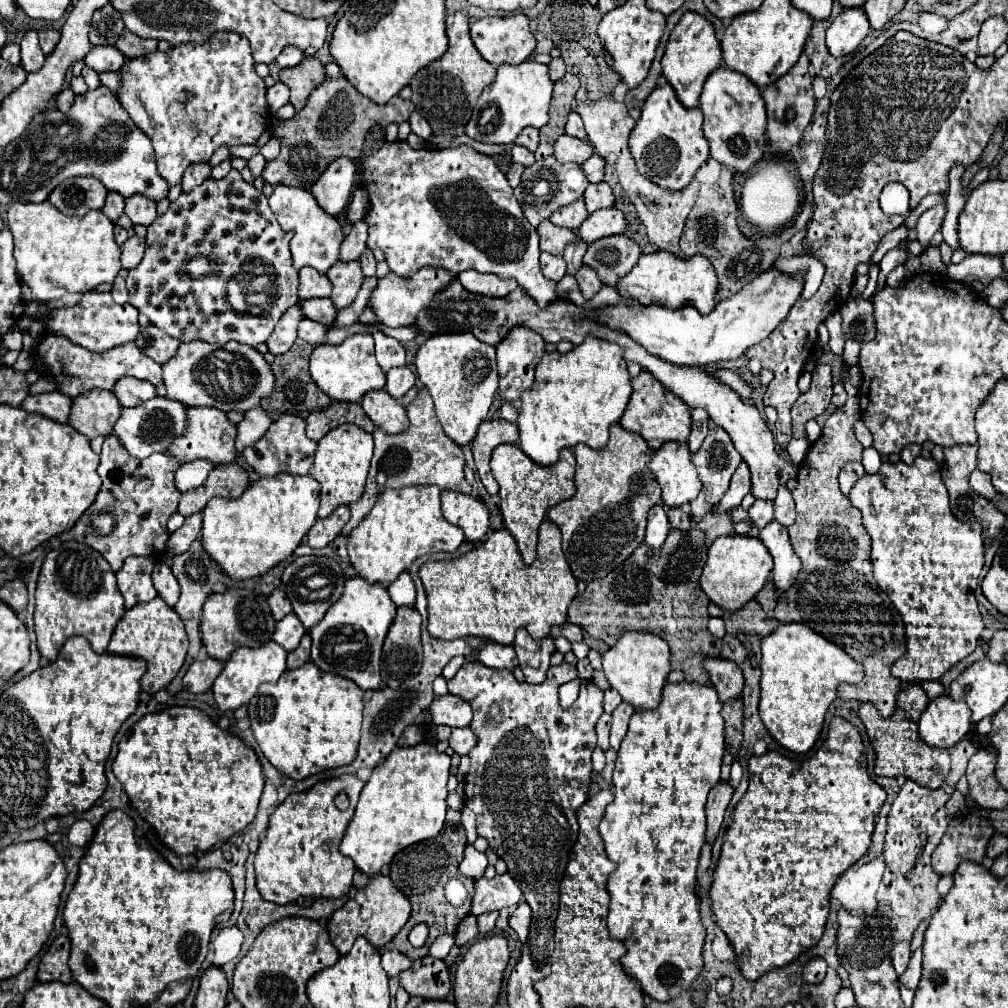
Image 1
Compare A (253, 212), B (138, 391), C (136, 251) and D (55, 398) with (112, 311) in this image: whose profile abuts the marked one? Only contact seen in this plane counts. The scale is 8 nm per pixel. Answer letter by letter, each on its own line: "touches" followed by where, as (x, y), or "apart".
A: touches (135, 307)
B: apart
C: apart
D: apart

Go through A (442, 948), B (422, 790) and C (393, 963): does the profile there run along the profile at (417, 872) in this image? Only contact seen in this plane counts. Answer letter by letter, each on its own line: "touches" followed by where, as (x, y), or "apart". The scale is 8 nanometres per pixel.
A: touches (436, 939)
B: touches (422, 840)
C: touches (400, 952)

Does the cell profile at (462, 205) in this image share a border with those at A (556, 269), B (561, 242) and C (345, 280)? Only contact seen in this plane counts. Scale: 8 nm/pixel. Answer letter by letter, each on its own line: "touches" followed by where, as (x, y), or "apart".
A: touches (543, 272)
B: touches (539, 240)
C: apart

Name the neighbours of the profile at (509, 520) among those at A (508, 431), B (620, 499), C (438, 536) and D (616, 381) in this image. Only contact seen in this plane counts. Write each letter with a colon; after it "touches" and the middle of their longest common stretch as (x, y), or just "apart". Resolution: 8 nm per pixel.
A: touches (490, 467)
B: touches (574, 484)
C: apart
D: touches (537, 462)

